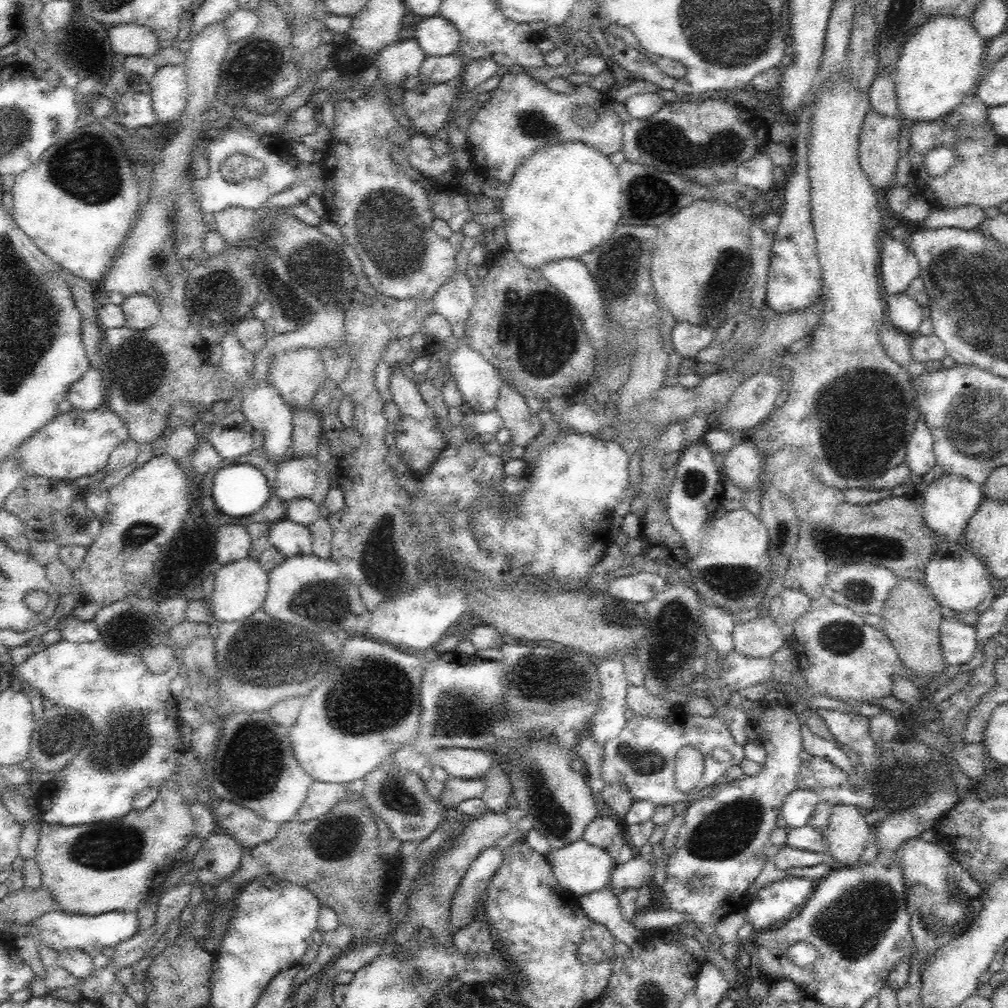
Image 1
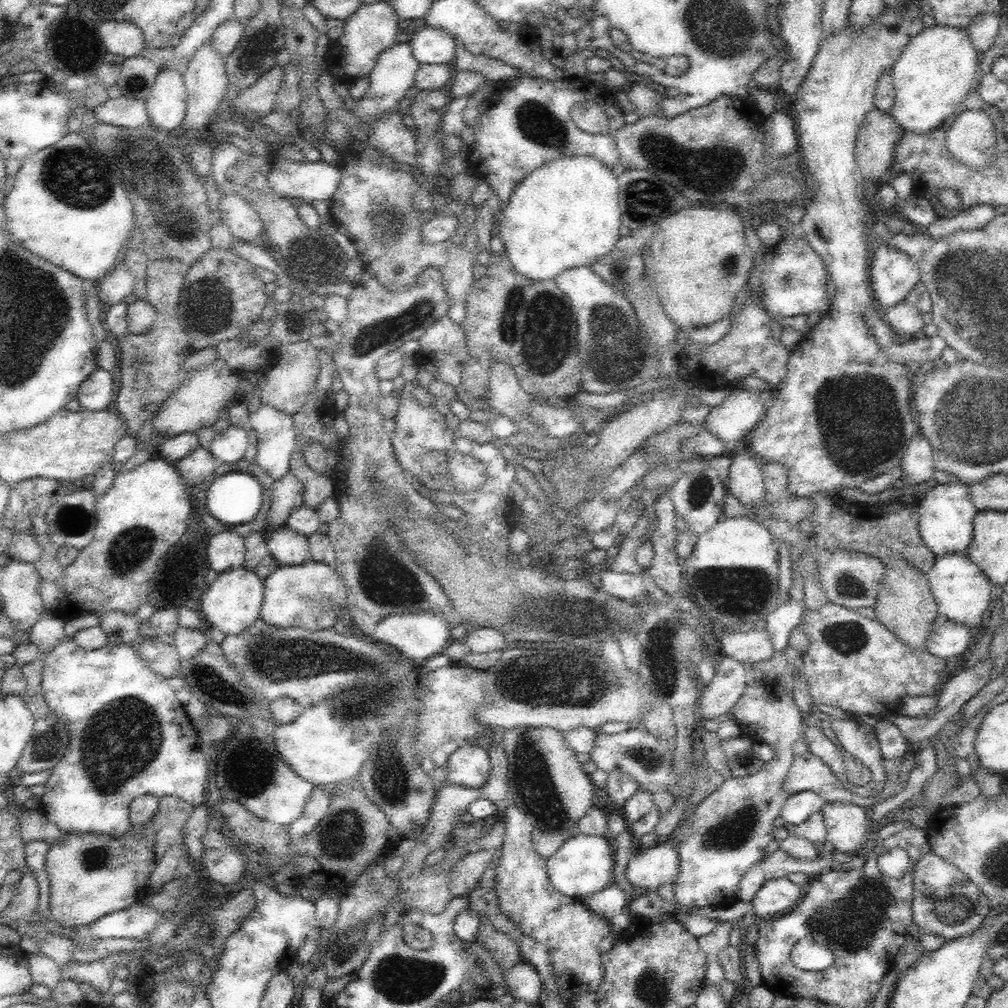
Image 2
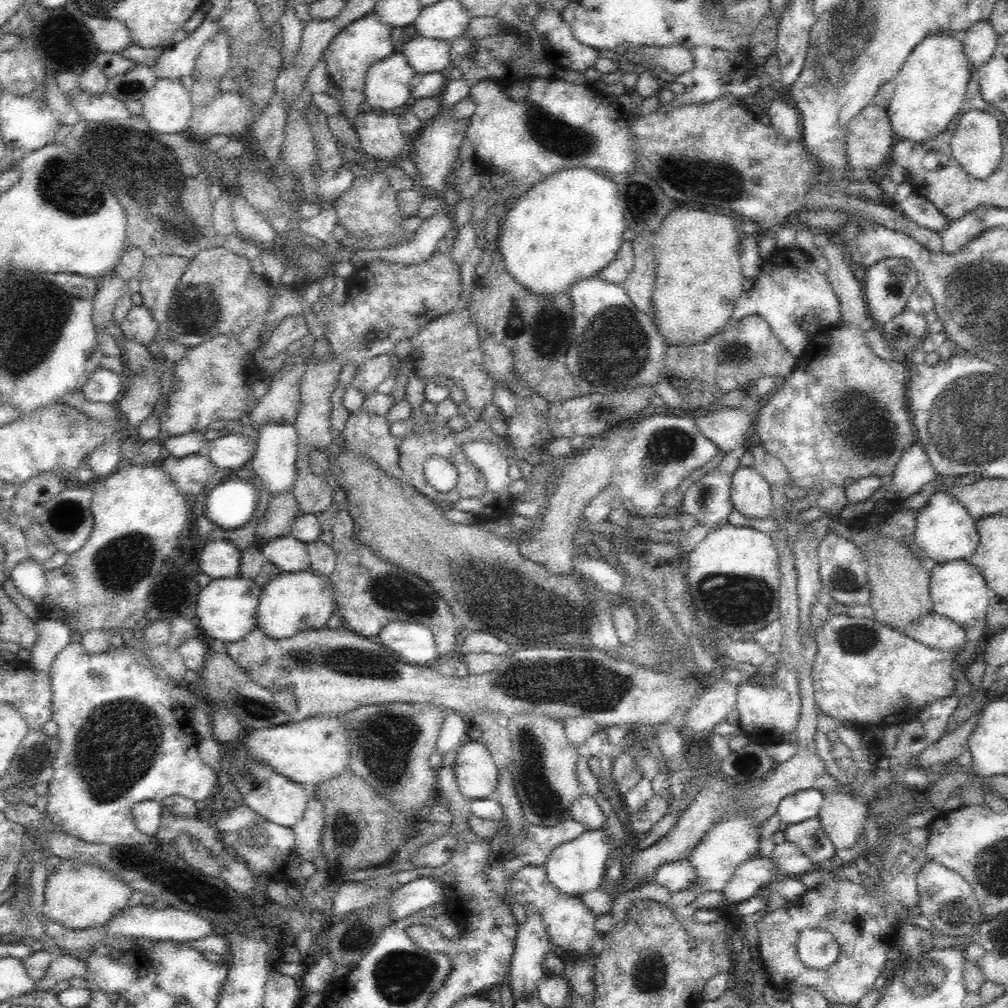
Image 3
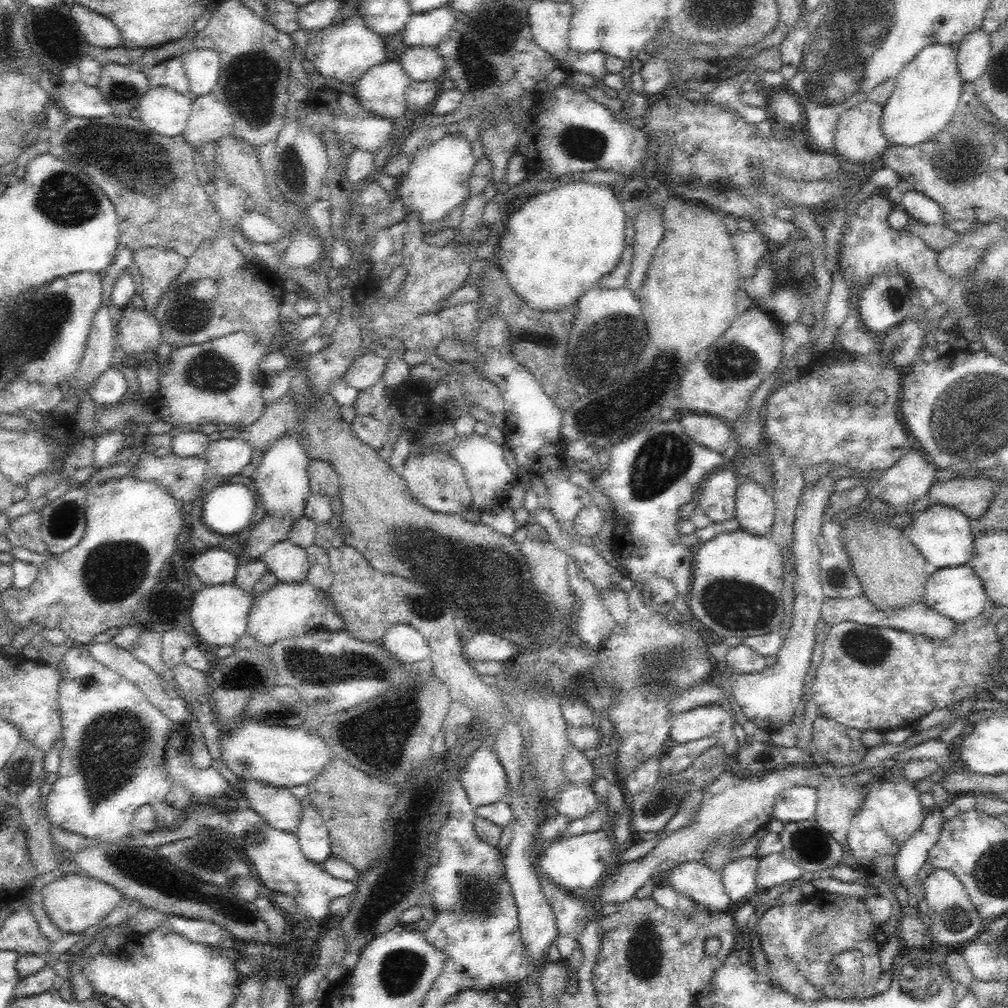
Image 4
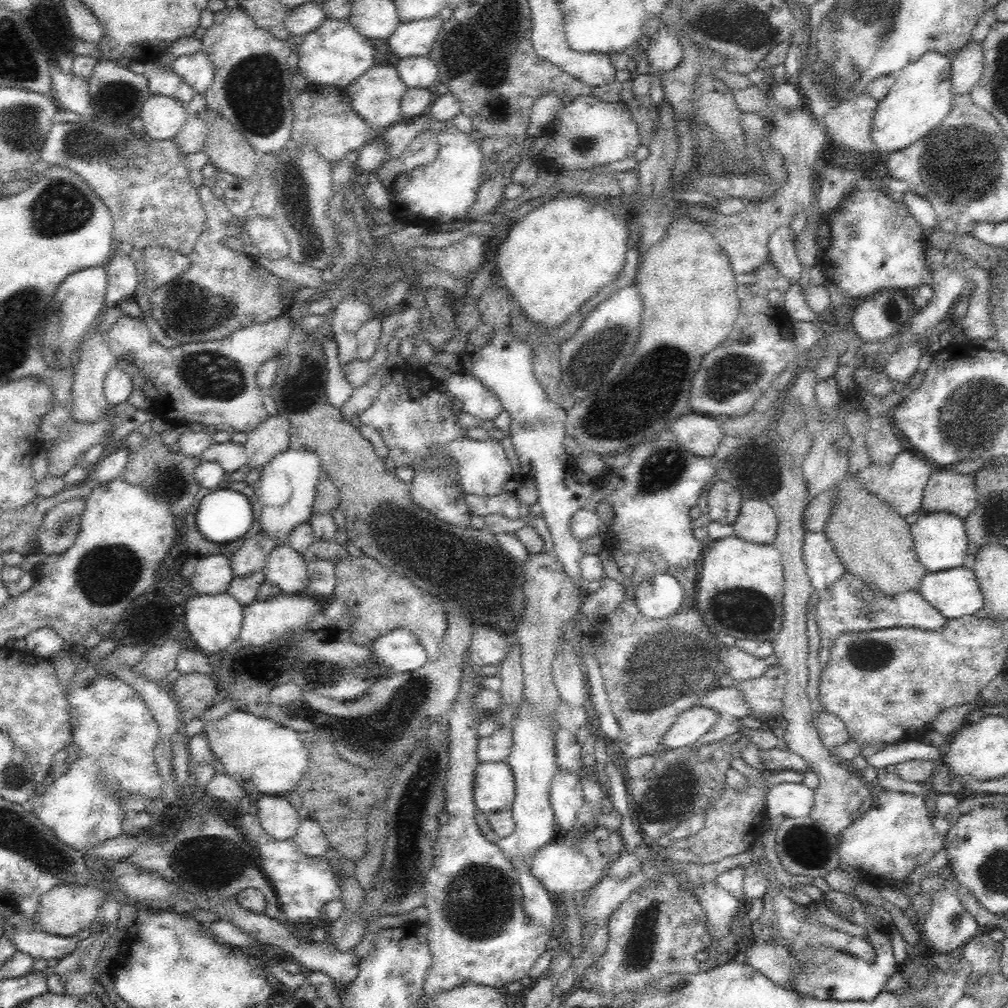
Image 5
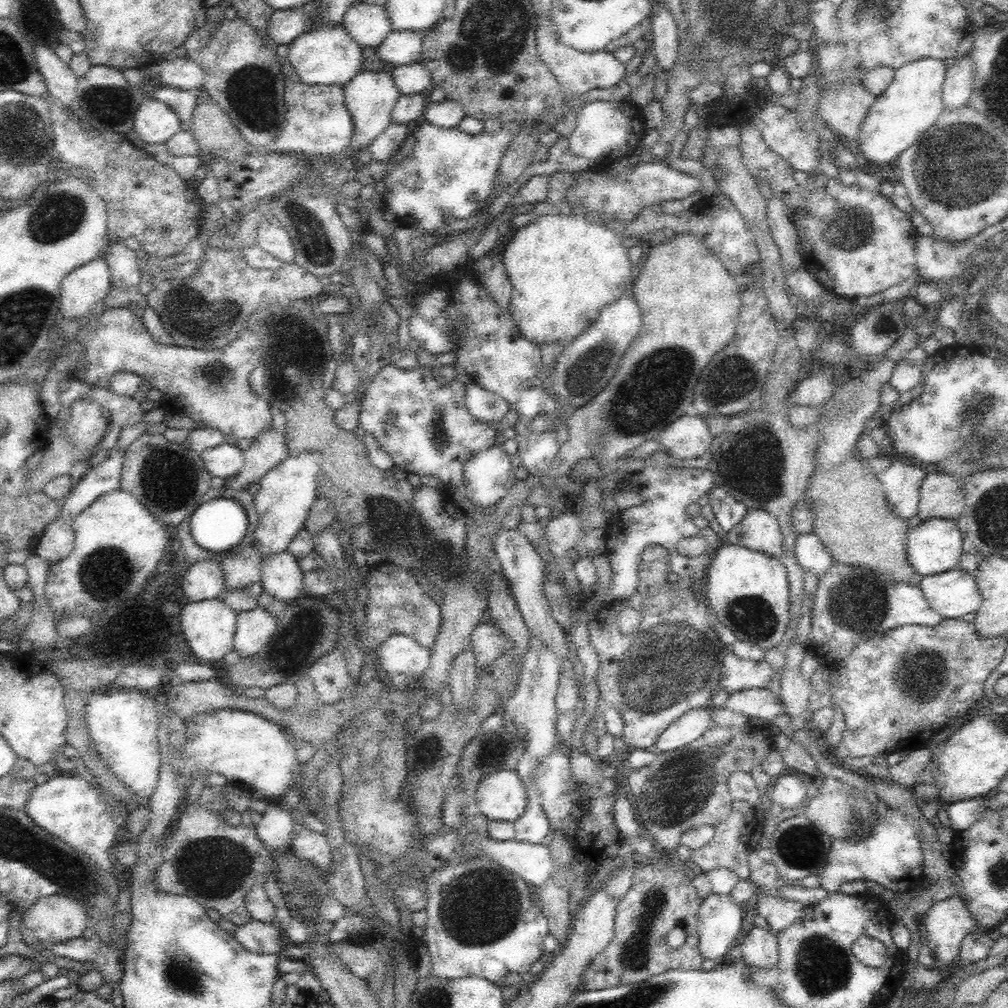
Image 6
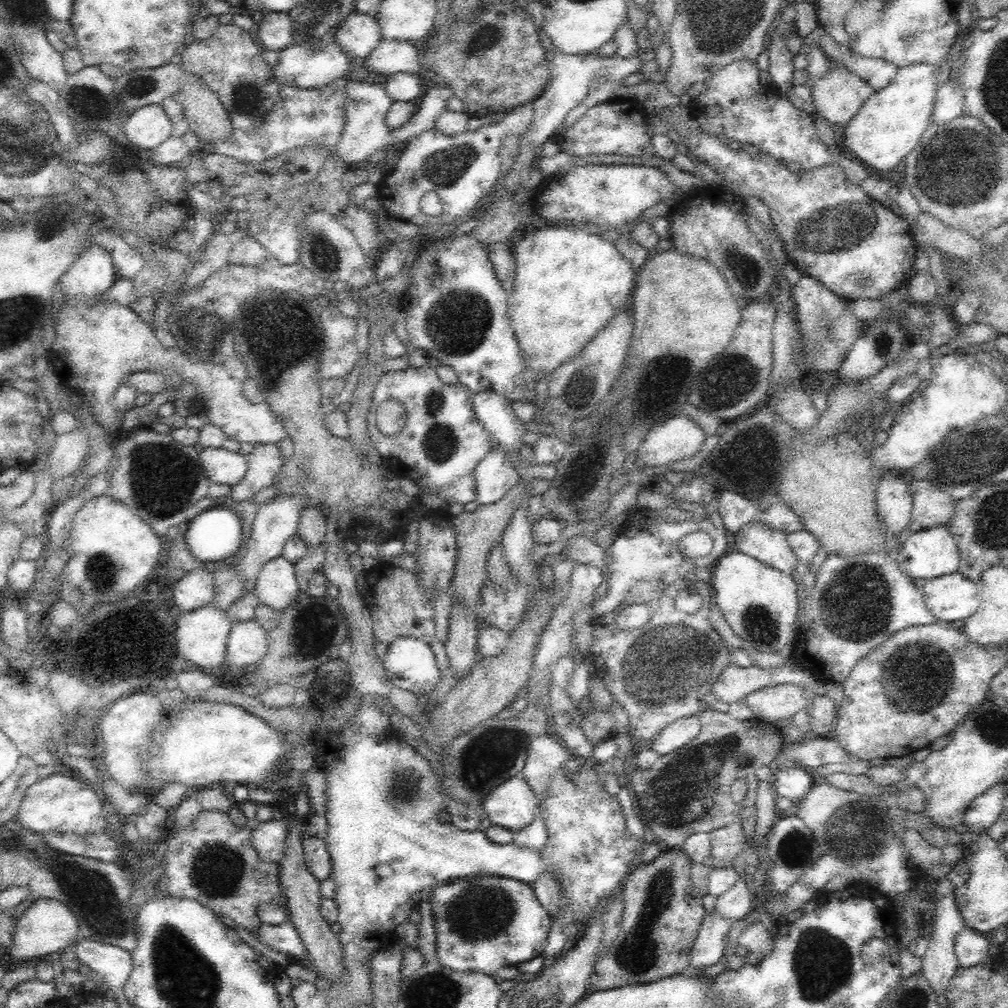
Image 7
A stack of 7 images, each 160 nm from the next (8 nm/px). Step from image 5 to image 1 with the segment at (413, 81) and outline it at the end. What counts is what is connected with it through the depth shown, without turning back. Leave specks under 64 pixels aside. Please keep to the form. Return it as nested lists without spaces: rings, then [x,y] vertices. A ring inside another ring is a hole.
[[[434,15],[419,22],[414,30],[414,39],[428,56],[446,56],[457,53],[460,33],[446,18]]]

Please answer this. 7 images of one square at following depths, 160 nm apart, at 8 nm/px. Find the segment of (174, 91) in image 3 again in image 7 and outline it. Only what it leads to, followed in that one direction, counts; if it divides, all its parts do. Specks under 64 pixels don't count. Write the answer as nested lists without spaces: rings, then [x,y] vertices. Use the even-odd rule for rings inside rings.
[[[147,104],[129,113],[122,124],[130,144],[144,153],[156,148],[172,135],[172,121],[161,104]]]

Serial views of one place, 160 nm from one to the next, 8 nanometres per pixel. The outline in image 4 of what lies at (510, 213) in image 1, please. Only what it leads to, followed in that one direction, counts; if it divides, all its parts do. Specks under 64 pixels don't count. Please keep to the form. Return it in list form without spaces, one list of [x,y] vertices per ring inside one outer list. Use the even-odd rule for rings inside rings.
[[[566,182],[566,184],[556,184],[556,186],[548,191],[542,192],[537,196],[524,197],[523,205],[518,208],[517,212],[511,214],[508,224],[502,229],[502,234],[500,237],[500,242],[498,242],[498,264],[502,267],[504,273],[506,273],[506,278],[508,283],[514,292],[526,301],[528,305],[532,306],[535,310],[542,310],[543,312],[556,312],[556,310],[564,310],[568,306],[576,306],[578,304],[578,299],[587,291],[594,286],[597,282],[605,277],[614,267],[620,262],[623,251],[625,250],[625,229],[626,224],[625,217],[628,216],[628,212],[625,212],[622,204],[618,202],[613,191],[608,188],[608,186],[597,186],[596,184],[591,184],[590,182]]]

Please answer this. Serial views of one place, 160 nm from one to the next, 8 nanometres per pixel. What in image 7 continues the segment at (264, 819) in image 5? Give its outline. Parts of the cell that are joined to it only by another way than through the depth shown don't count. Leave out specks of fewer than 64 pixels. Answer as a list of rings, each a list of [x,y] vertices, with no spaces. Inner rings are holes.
[[[286,819],[261,822],[251,831],[250,842],[258,857],[264,862],[279,863],[285,853]]]

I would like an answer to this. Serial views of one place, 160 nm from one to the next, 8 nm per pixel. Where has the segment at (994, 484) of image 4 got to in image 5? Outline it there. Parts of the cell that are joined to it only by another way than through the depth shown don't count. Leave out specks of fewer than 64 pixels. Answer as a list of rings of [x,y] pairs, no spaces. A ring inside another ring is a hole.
[[[935,468],[924,488],[921,512],[947,512],[964,519],[976,508],[976,500],[978,489],[973,473],[938,472]]]

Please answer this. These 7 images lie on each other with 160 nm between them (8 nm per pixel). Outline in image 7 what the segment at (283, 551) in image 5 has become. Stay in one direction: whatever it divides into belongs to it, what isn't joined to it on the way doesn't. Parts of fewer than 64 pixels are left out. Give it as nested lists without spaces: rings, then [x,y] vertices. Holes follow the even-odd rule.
[[[283,556],[269,560],[258,574],[254,593],[260,604],[284,610],[299,593],[294,564]]]

